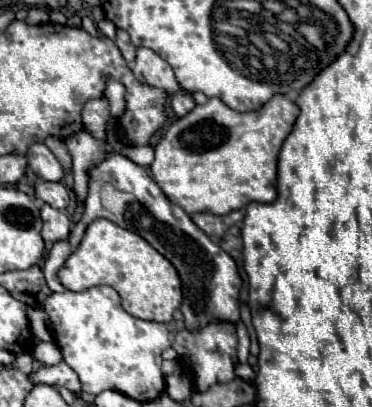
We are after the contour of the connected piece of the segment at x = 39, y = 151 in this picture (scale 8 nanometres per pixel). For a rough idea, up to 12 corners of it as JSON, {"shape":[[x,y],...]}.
{"shape":[[43,143],[27,149],[27,163],[45,181],[63,181],[59,161]]}

